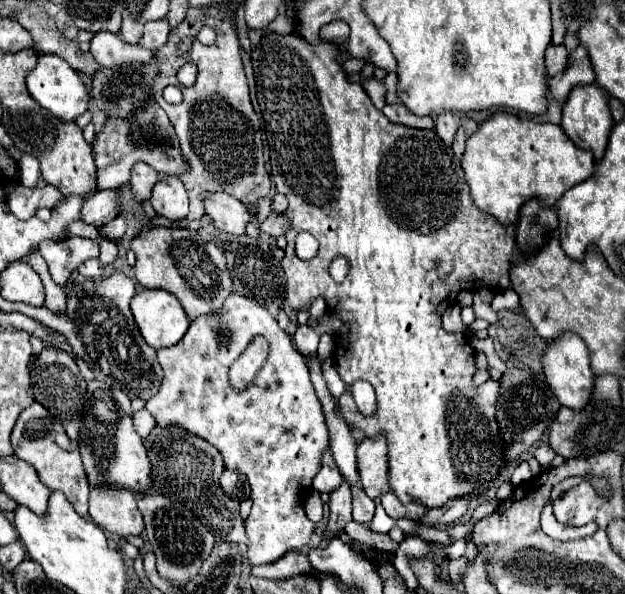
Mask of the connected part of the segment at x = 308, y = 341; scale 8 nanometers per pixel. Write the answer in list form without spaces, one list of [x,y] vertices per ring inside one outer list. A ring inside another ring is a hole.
[[[300,326],[294,334],[294,344],[296,350],[304,356],[304,358],[314,358],[316,356],[316,348],[318,348],[318,332],[310,326]]]

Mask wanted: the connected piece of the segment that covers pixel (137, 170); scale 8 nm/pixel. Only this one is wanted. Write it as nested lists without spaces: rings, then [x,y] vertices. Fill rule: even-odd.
[[[134,164],[132,168],[132,192],[136,196],[138,202],[146,200],[154,188],[154,184],[158,182],[158,172],[154,172],[154,168],[150,168],[148,164]]]

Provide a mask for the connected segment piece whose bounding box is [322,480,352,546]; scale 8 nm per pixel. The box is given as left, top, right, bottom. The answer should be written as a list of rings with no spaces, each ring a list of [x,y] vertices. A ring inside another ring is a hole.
[[[342,480],[338,490],[330,492],[328,508],[330,508],[330,522],[328,522],[322,546],[326,544],[326,538],[332,538],[338,532],[342,532],[342,526],[348,520],[352,520],[352,492],[350,492],[350,484],[346,484],[346,480]]]

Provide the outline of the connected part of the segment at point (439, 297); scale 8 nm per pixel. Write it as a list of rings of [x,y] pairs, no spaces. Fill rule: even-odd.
[[[264,30],[264,36],[260,40],[258,46],[252,46],[252,64],[254,64],[254,76],[256,76],[256,90],[258,90],[258,104],[262,110],[262,118],[266,124],[266,140],[270,146],[270,162],[272,162],[272,182],[276,186],[276,190],[280,194],[284,194],[288,198],[288,210],[286,210],[286,220],[288,220],[288,232],[284,234],[288,240],[286,246],[286,254],[282,258],[282,270],[286,274],[286,286],[284,286],[284,304],[290,306],[294,312],[298,310],[306,310],[310,308],[318,298],[324,298],[328,310],[332,314],[336,314],[338,318],[342,318],[342,328],[334,334],[334,342],[336,342],[336,352],[334,352],[334,366],[340,374],[340,378],[346,384],[346,392],[340,396],[338,404],[346,416],[346,420],[354,426],[358,426],[360,430],[366,432],[368,438],[386,436],[388,442],[388,460],[390,460],[390,488],[392,492],[406,504],[406,502],[418,502],[424,504],[426,508],[438,508],[442,506],[446,500],[456,498],[456,496],[466,496],[466,494],[480,494],[486,484],[490,480],[496,480],[500,476],[500,466],[504,462],[504,454],[502,454],[502,438],[500,438],[500,430],[496,424],[496,416],[494,416],[494,406],[496,406],[496,398],[498,398],[500,383],[494,380],[488,380],[478,388],[473,386],[472,376],[476,372],[474,368],[474,348],[468,344],[466,336],[460,332],[446,332],[442,328],[440,316],[446,308],[450,308],[452,304],[456,304],[456,296],[462,290],[480,290],[480,288],[494,288],[498,292],[510,288],[510,278],[508,278],[508,266],[510,260],[514,256],[514,246],[516,246],[516,230],[514,226],[504,226],[500,224],[494,216],[488,216],[486,212],[482,212],[480,208],[476,208],[476,204],[472,202],[470,196],[470,188],[466,184],[464,178],[464,170],[460,166],[460,160],[456,160],[452,148],[446,144],[442,144],[442,140],[438,138],[438,134],[434,130],[416,130],[410,126],[400,126],[394,124],[390,120],[386,120],[386,116],[372,104],[370,96],[364,92],[362,84],[358,82],[350,82],[348,74],[342,66],[342,62],[338,62],[340,58],[340,46],[334,42],[326,42],[322,40],[318,46],[308,44],[302,36],[298,34],[278,34],[272,30]],[[298,232],[310,232],[318,242],[320,242],[320,250],[316,254],[316,258],[312,260],[300,260],[296,256],[294,250],[294,240],[298,236]],[[338,256],[344,256],[350,264],[348,276],[342,284],[334,282],[332,276],[328,274],[330,262]],[[354,380],[368,380],[374,390],[376,390],[376,398],[378,398],[378,410],[370,416],[364,416],[358,412],[354,398],[350,394],[350,386]]]

